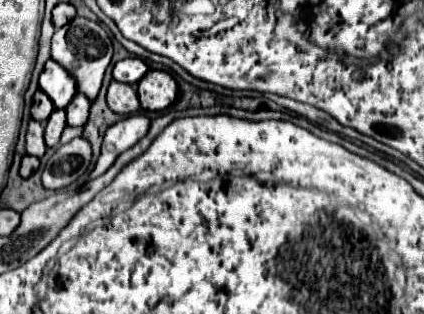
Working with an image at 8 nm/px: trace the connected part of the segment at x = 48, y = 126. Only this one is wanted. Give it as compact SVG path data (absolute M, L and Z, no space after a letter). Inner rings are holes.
M55 109L45 123L45 143L47 143L47 147L55 147L59 143L59 137L61 137L65 125L67 125L65 111Z

